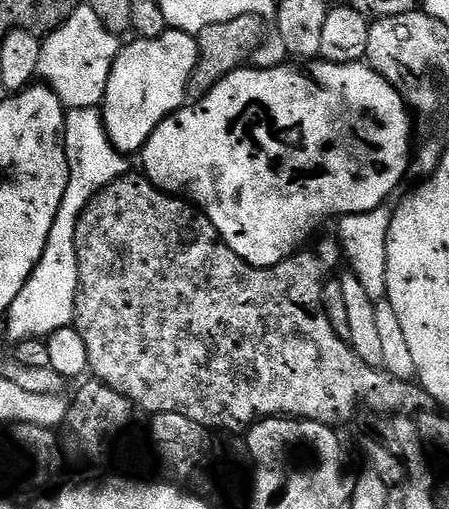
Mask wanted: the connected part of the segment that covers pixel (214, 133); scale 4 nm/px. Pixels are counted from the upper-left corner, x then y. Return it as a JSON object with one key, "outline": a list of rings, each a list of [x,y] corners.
{"outline":[[[310,60],[305,63],[306,66],[301,70],[301,65],[298,64],[283,64],[281,66],[272,66],[269,68],[239,68],[233,70],[226,78],[221,78],[210,91],[202,98],[197,99],[193,104],[187,104],[182,107],[181,110],[176,111],[174,114],[170,114],[166,119],[157,126],[152,132],[152,136],[146,141],[146,145],[142,147],[140,151],[140,159],[142,158],[142,166],[144,169],[145,177],[150,179],[153,186],[158,187],[159,190],[167,191],[175,196],[185,196],[197,209],[205,213],[208,221],[215,226],[220,232],[220,236],[228,244],[228,248],[232,248],[232,252],[236,252],[236,256],[240,256],[247,262],[249,266],[258,266],[259,268],[268,268],[269,266],[275,266],[280,264],[286,258],[291,258],[292,255],[298,253],[311,241],[310,233],[317,228],[321,222],[326,222],[337,219],[339,216],[345,216],[348,214],[359,214],[360,212],[368,212],[372,208],[383,205],[387,200],[386,197],[397,188],[402,182],[402,177],[405,176],[406,170],[411,169],[412,166],[412,146],[410,150],[410,118],[412,119],[411,111],[406,105],[406,101],[402,99],[401,94],[392,84],[388,84],[382,76],[380,76],[371,66],[365,61],[349,62],[348,64],[340,64],[339,62],[328,62],[325,60]]]}

